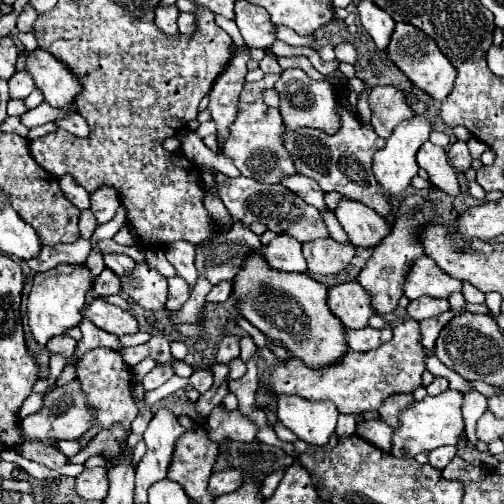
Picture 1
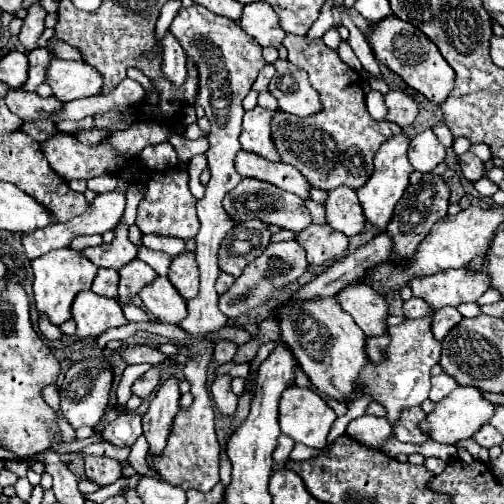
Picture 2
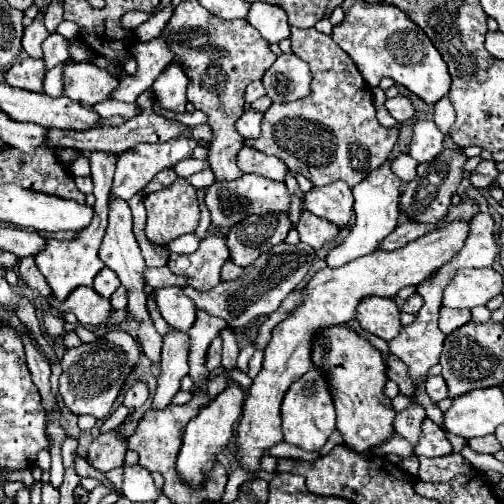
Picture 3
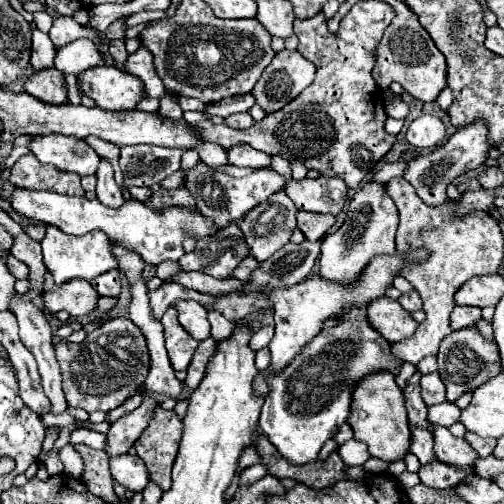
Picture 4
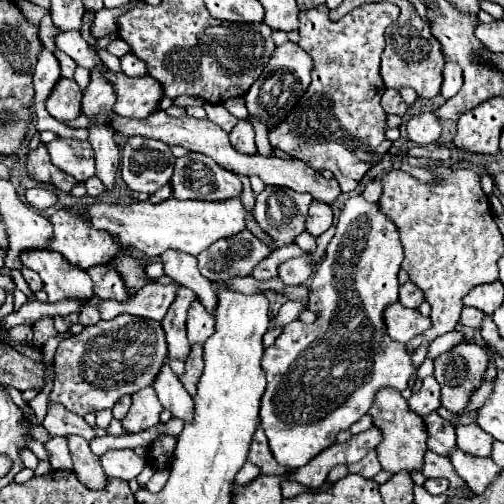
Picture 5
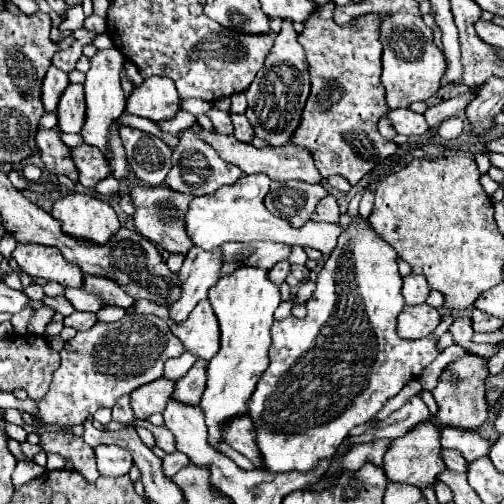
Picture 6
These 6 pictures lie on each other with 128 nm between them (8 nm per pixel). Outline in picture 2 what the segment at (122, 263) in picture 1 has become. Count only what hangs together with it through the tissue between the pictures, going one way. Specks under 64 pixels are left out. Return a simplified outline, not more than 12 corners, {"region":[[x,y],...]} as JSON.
{"region":[[132,260],[120,274],[120,302],[130,300],[140,288],[158,278],[142,260]]}

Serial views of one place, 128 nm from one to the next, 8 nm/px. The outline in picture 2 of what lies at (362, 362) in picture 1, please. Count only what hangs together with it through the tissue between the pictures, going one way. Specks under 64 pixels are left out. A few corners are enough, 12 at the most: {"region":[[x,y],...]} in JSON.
{"region":[[432,314],[390,328],[386,362],[360,374],[362,394],[398,424],[430,392],[442,344]]}

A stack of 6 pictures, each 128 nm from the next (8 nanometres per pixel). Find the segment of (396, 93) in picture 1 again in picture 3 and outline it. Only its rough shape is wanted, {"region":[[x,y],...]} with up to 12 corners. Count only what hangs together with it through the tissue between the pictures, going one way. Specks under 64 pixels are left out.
{"region":[[398,94],[386,100],[386,110],[406,122],[414,116],[412,102]]}

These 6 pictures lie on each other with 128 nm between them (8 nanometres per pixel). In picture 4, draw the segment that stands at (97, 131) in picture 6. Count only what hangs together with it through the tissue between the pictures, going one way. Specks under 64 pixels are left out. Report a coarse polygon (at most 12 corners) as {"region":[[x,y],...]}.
{"region":[[100,160],[96,196],[106,206],[124,204],[114,170]]}

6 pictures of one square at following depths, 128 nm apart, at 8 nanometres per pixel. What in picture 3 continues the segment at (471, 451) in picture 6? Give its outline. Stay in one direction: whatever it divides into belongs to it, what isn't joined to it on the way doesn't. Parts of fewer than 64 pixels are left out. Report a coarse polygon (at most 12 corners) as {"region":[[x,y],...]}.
{"region":[[494,436],[468,440],[478,454],[496,454],[500,444]]}

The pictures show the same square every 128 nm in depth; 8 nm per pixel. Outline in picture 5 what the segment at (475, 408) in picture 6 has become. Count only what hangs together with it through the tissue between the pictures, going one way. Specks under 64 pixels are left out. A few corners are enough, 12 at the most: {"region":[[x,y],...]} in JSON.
{"region":[[472,342],[440,354],[434,378],[452,414],[484,382],[484,348]]}

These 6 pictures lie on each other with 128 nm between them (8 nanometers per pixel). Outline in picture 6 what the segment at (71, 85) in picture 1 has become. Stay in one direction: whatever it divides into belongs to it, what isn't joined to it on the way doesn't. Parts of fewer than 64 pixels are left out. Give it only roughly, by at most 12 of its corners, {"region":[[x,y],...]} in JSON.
{"region":[[146,78],[132,90],[126,112],[154,122],[180,112],[168,78]]}

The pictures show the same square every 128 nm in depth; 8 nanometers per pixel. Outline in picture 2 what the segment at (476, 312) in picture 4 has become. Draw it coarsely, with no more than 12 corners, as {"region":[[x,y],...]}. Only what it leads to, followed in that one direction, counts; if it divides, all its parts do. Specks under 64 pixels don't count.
{"region":[[448,306],[434,312],[432,334],[436,340],[462,320],[462,314]]}

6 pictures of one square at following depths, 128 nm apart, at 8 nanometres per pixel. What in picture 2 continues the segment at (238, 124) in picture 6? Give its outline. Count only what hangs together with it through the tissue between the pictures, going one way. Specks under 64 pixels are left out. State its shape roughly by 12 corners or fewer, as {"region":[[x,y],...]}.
{"region":[[236,154],[240,176],[308,198],[308,180],[290,164]]}

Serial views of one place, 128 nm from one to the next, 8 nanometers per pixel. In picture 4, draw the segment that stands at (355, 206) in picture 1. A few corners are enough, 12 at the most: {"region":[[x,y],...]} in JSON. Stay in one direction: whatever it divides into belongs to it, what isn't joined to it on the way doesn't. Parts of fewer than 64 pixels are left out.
{"region":[[288,178],[298,210],[338,216],[348,186],[340,178]]}

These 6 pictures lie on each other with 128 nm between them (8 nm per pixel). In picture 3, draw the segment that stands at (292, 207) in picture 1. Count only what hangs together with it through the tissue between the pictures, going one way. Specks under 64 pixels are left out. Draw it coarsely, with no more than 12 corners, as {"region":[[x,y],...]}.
{"region":[[244,174],[216,180],[204,204],[212,228],[288,210],[284,182]]}

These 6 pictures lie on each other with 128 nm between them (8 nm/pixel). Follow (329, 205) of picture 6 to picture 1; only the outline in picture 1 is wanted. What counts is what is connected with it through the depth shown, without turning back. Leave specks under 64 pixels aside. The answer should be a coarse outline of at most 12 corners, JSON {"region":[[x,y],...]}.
{"region":[[318,238],[302,246],[308,270],[336,274],[354,256],[352,244]]}

